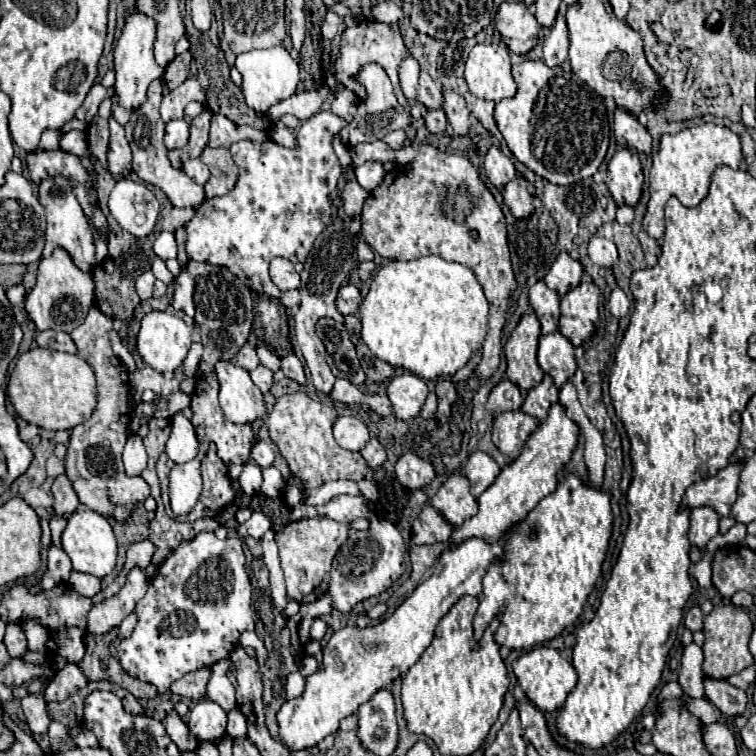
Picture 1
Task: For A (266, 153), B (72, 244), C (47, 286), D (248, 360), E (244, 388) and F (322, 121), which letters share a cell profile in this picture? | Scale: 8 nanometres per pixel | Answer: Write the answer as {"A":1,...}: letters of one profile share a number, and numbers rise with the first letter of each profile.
{"A":1,"B":2,"C":3,"D":4,"E":5,"F":1}

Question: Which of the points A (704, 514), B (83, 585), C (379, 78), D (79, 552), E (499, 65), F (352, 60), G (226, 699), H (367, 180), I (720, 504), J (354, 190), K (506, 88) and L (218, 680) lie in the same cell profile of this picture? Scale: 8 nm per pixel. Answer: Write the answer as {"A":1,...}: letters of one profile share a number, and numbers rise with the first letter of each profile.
{"A":1,"B":2,"C":3,"D":4,"E":5,"F":6,"G":7,"H":8,"I":9,"J":10,"K":5,"L":7}

